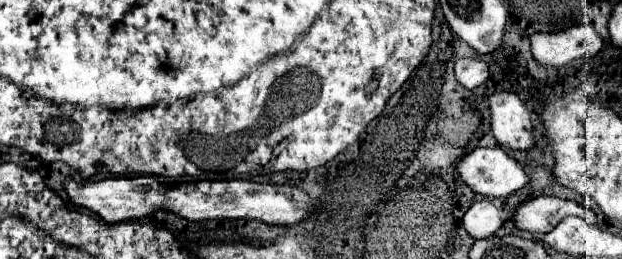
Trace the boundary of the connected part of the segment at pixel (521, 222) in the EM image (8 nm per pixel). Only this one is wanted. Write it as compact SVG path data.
M537 196L521 202L513 212L513 224L519 230L545 234L551 232L565 216L581 216L585 222L595 224L595 214L577 202L561 200L555 196Z

